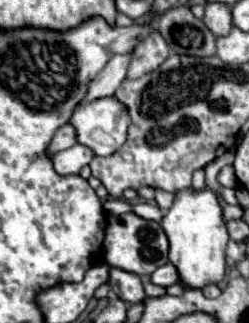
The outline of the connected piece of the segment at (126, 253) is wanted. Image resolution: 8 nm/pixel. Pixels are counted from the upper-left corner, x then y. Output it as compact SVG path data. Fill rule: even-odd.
M135 213L109 217L109 225L103 241L103 259L111 267L117 267L135 275L151 275L155 269L159 269L169 261L167 249L169 249L169 243L167 243L165 231L157 221L145 221Z

